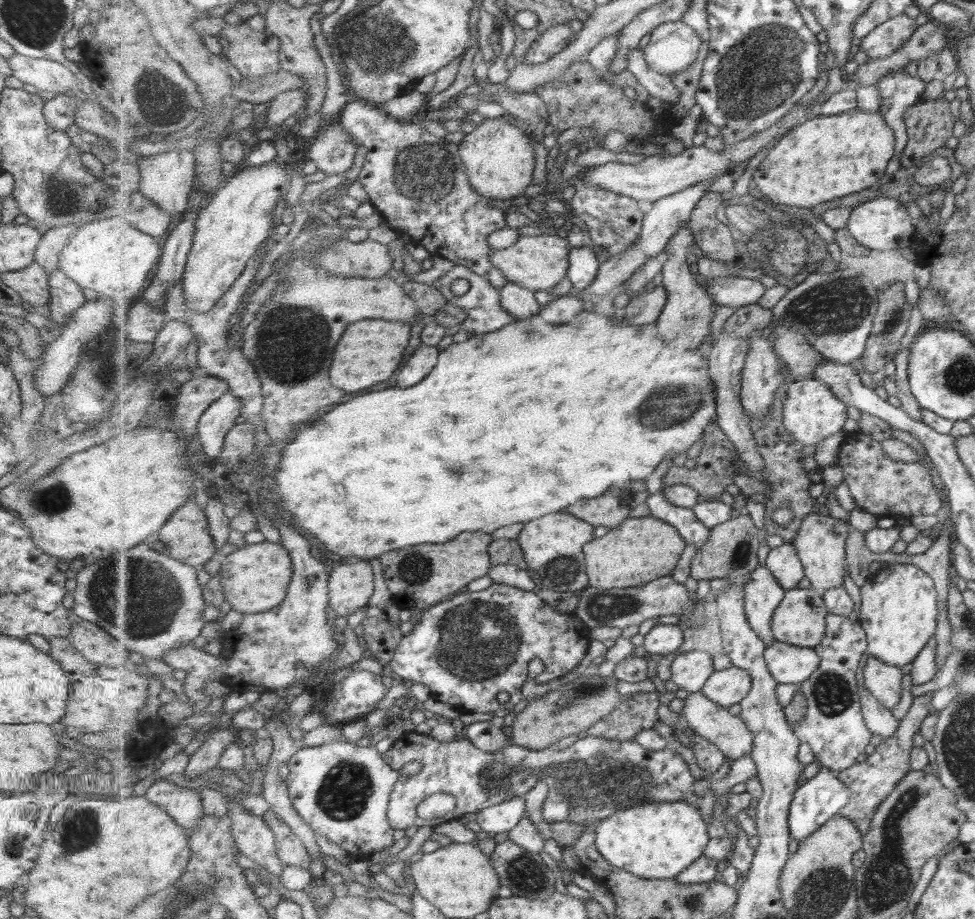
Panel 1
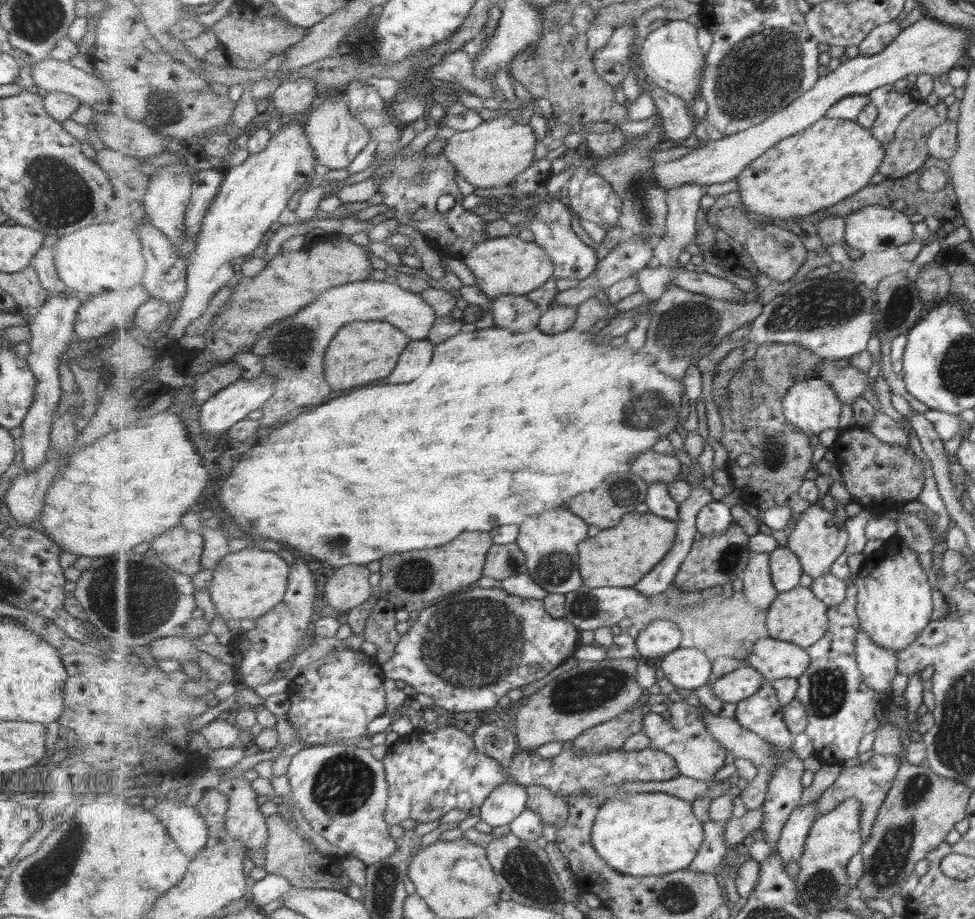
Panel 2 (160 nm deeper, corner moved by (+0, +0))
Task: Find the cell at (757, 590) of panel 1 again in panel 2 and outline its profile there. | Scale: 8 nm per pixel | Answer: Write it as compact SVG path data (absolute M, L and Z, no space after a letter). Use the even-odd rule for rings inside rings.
M755 553L750 566L742 576L743 591L747 598L762 611L767 611L771 603L779 596L772 579L769 554Z

